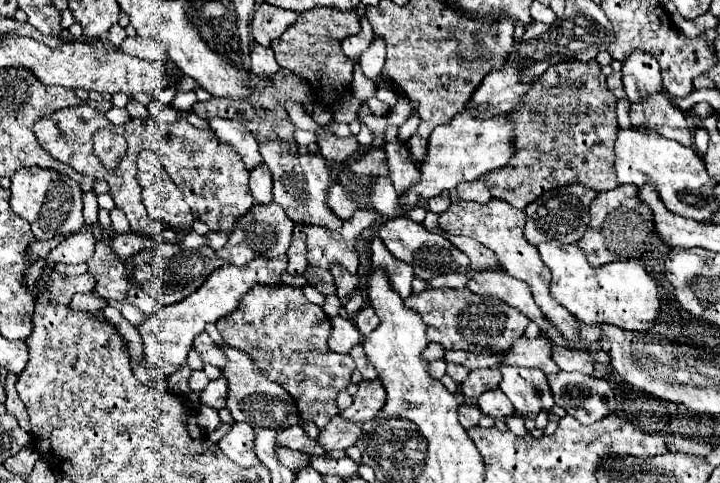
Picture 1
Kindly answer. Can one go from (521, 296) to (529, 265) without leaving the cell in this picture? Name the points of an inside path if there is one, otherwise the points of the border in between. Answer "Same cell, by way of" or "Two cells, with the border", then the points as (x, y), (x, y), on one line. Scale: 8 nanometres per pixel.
Two cells, with the border (500, 268), (503, 268), (509, 275), (527, 283), (535, 303), (547, 318), (547, 321), (561, 333), (565, 345)

